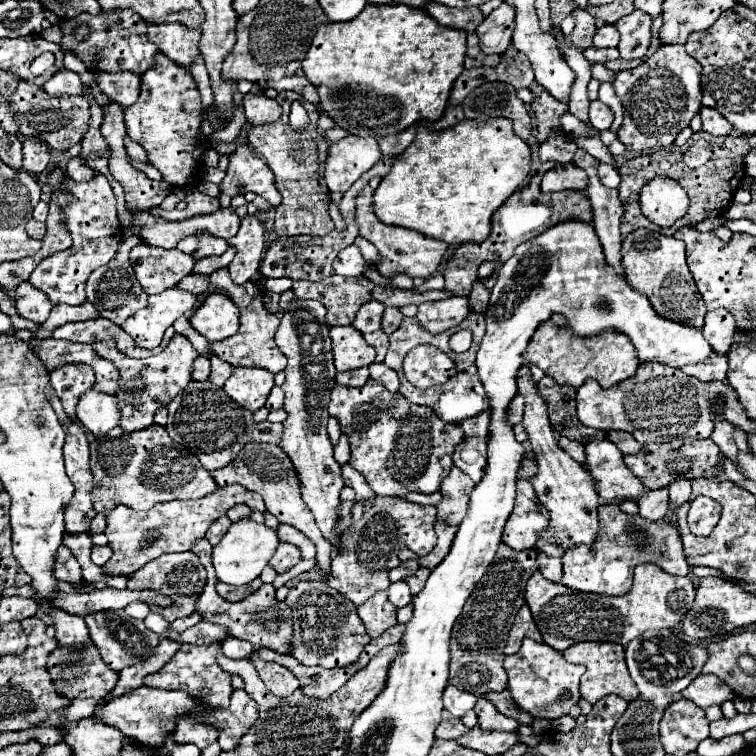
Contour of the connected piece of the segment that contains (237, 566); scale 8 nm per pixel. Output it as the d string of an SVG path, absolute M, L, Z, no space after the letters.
M254 520L234 522L230 526L230 530L224 534L222 542L216 544L214 552L212 552L212 564L214 564L218 580L224 584L232 584L232 586L242 586L242 584L252 582L254 578L260 576L262 568L270 562L278 544L280 544L280 540L278 540L276 532L270 530L268 526L258 524Z

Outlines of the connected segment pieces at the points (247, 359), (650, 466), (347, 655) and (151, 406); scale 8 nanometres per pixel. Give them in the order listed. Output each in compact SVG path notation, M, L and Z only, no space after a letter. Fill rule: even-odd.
M220 268L216 270L214 274L210 274L210 282L222 290L224 294L228 294L234 304L240 308L240 332L232 338L226 338L226 340L214 342L214 344L208 344L208 352L218 356L220 360L232 364L232 366L242 366L242 368L266 368L274 374L282 372L286 368L286 358L280 354L280 350L276 348L276 342L274 342L274 332L278 328L278 318L274 314L268 314L268 310L264 308L264 292L258 284L254 282L246 282L246 284L240 284L236 286L232 280L230 280L230 274L228 274L228 268Z
M676 438L668 442L654 442L654 444L644 444L638 454L624 456L626 466L644 482L646 488L656 490L668 486L674 478L686 478L686 480L696 480L696 478L716 478L722 474L722 454L718 446L706 438L706 440L688 440L688 438Z
M324 580L294 584L286 596L286 604L292 610L294 628L290 656L294 656L304 666L342 668L354 664L362 648L370 642L356 606L348 602L348 598L344 598L338 590L330 588Z
M174 334L172 340L168 342L168 346L160 354L144 358L144 360L134 360L134 358L120 354L116 348L110 348L110 342L94 344L94 350L102 358L112 360L112 364L120 372L120 390L116 392L118 410L120 410L118 426L126 434L152 426L152 418L154 418L154 412L158 410L158 406L168 404L192 380L192 362L198 356L194 346L182 334ZM148 366L150 366L150 372L144 372L144 368L148 368Z

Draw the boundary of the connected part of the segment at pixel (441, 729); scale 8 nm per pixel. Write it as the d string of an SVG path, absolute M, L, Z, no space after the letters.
M446 710L442 712L442 722L440 726L436 728L436 738L442 738L442 740L454 740L462 734L468 734L470 728L466 728L458 718L454 718L452 714L448 714Z

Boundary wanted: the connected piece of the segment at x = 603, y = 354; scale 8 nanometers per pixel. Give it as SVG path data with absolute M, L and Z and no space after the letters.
M544 322L538 326L530 338L524 360L536 364L546 376L552 376L558 384L570 384L574 388L582 386L586 378L594 378L602 388L610 388L630 376L634 376L640 360L636 358L636 348L626 334L616 330L604 330L604 334L592 338L578 338L568 328L560 328L554 322Z

